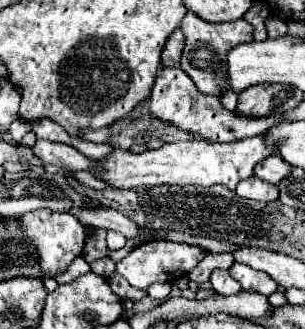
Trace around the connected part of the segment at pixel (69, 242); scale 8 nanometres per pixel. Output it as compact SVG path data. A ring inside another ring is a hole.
M32 210L22 216L22 228L24 236L30 240L30 246L34 246L40 254L40 264L46 274L46 278L54 278L56 274L64 272L66 266L82 254L84 248L84 234L86 228L68 212L50 212L50 210Z

